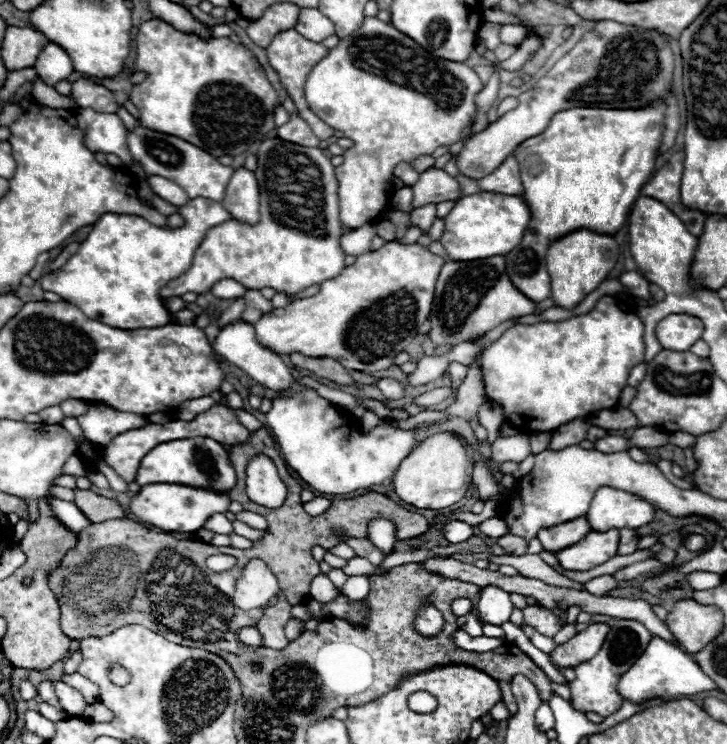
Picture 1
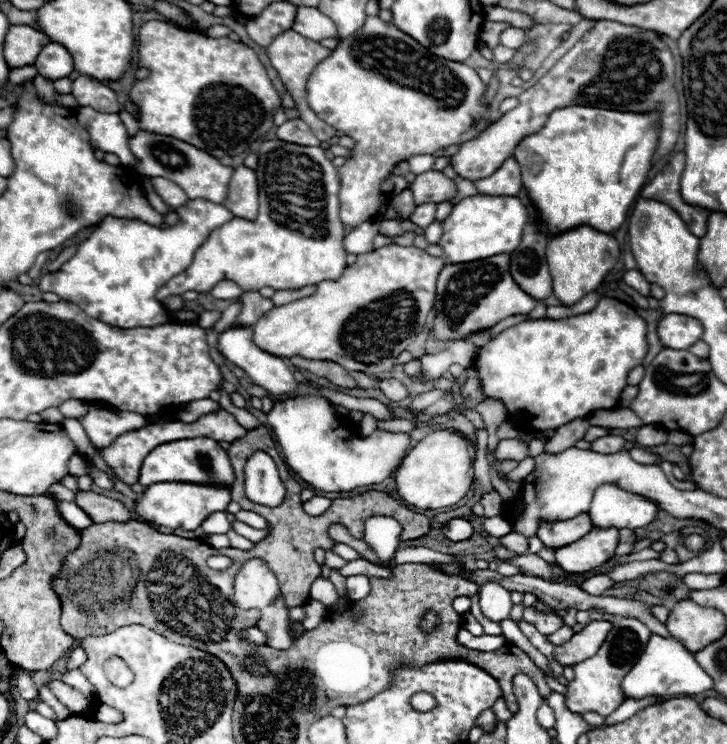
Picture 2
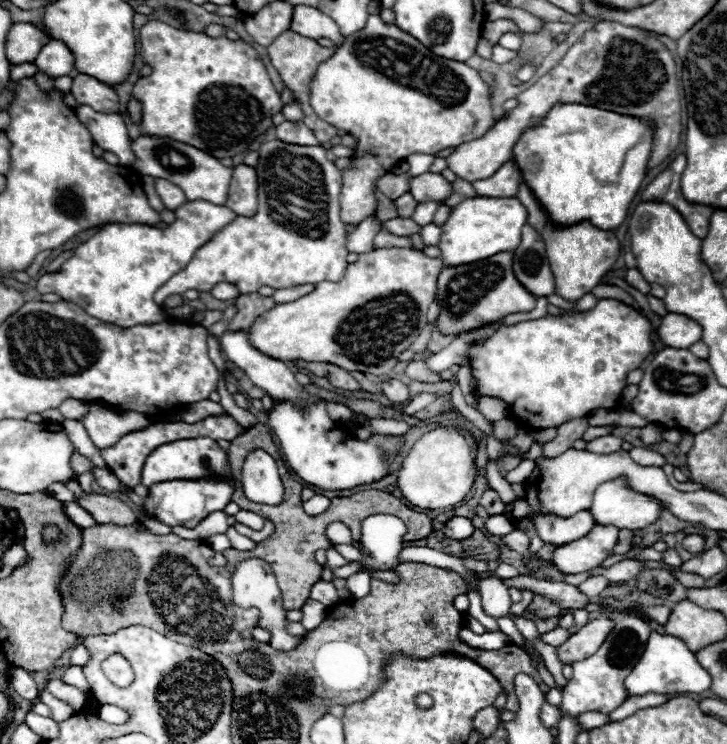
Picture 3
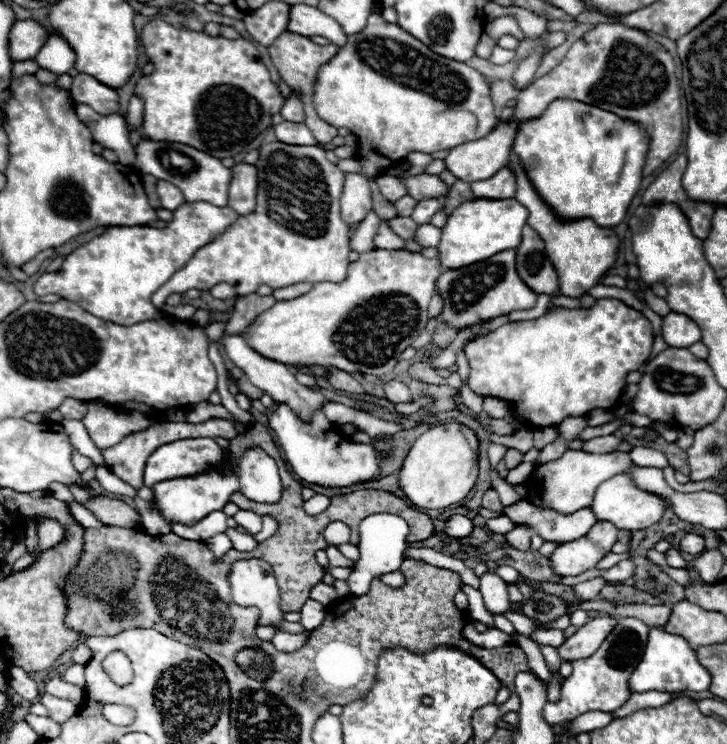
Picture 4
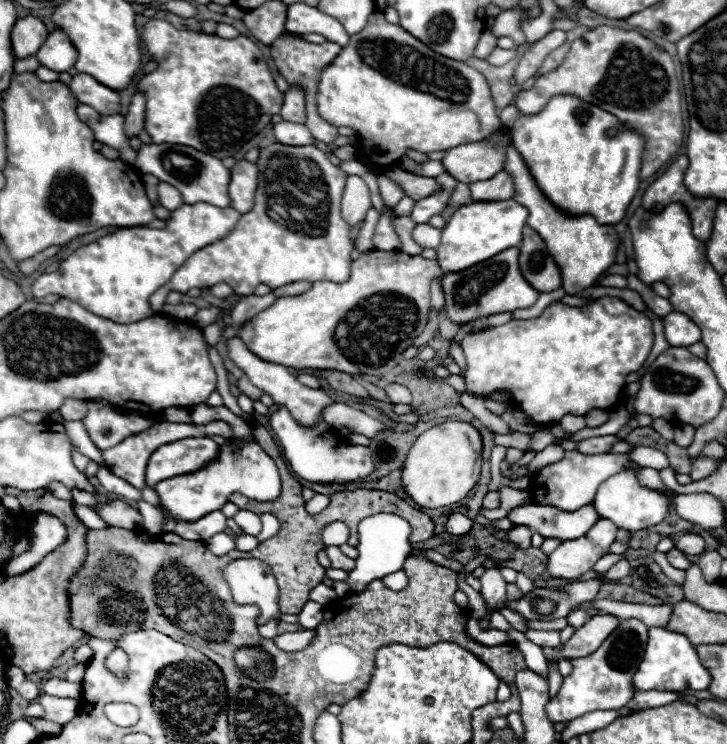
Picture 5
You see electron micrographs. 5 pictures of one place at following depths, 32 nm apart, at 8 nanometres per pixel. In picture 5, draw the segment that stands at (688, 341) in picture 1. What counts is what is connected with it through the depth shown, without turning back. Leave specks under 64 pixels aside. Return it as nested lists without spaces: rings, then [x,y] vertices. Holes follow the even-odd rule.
[[[670,312],[662,320],[664,320],[664,336],[670,346],[686,348],[690,344],[700,342],[700,338],[702,338],[700,328],[682,312]]]

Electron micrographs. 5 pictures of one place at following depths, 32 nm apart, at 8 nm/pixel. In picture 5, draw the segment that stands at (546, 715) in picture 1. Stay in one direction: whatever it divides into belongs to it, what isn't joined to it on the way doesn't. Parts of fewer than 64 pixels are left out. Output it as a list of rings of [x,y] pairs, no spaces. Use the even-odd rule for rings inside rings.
[[[636,618],[622,620],[618,628],[604,640],[604,644],[590,656],[572,660],[572,674],[564,678],[560,694],[548,702],[546,714],[552,722],[570,722],[594,710],[618,710],[634,696],[632,674],[642,662],[648,640],[648,626]]]

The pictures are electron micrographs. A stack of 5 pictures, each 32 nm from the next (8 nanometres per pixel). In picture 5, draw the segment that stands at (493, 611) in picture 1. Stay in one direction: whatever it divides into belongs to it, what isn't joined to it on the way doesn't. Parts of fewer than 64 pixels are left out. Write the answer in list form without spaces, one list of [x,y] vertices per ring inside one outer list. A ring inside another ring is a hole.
[[[488,568],[482,576],[480,576],[480,582],[482,582],[482,596],[486,600],[486,604],[492,608],[492,610],[502,610],[506,608],[506,582],[504,578],[500,576],[498,568]]]

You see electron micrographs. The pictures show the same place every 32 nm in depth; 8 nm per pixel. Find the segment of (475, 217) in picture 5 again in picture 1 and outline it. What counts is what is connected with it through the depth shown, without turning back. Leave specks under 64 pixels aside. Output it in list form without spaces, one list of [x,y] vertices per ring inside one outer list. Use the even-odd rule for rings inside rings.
[[[478,192],[472,196],[464,196],[456,202],[456,206],[444,218],[446,226],[440,242],[444,244],[448,258],[456,262],[502,256],[508,254],[512,246],[520,244],[528,220],[530,220],[530,210],[520,196]]]

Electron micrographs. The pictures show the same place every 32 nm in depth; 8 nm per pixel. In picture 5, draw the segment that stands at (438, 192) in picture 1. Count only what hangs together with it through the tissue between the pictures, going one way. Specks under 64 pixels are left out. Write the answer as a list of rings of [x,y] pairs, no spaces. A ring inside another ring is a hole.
[[[392,166],[388,168],[388,176],[392,180],[396,180],[404,194],[410,196],[412,200],[420,200],[420,198],[428,198],[432,196],[434,192],[440,190],[440,184],[436,182],[436,178],[428,178],[428,176],[416,176],[416,174],[410,174],[398,166]]]

